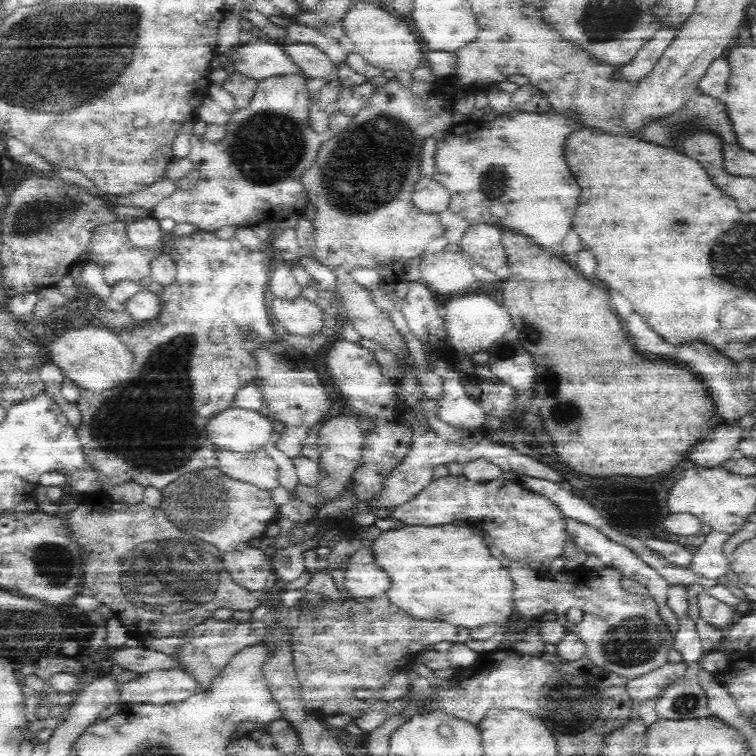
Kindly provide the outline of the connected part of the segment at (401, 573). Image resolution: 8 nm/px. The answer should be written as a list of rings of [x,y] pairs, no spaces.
[[[403,526],[382,531],[376,540],[372,540],[372,563],[390,578],[390,588],[386,590],[390,602],[413,618],[444,620],[449,624],[460,624],[461,628],[478,628],[492,620],[499,624],[510,621],[514,610],[510,575],[488,554],[478,536],[456,526]]]

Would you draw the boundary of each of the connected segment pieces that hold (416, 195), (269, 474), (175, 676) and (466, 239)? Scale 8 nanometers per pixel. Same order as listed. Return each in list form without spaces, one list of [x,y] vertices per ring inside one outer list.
[[[421,176],[413,184],[412,202],[422,212],[442,213],[450,210],[450,193],[434,177]]]
[[[264,448],[247,453],[216,450],[216,468],[234,480],[244,481],[263,491],[280,486],[278,463]]]
[[[178,668],[160,669],[139,674],[119,694],[120,703],[174,704],[200,692],[195,680]]]
[[[487,222],[470,224],[457,245],[459,252],[468,256],[471,268],[476,268],[476,272],[488,272],[490,277],[508,277],[499,226]]]

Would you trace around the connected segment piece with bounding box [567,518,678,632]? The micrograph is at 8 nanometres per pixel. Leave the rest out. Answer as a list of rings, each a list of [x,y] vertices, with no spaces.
[[[568,518],[567,533],[574,543],[574,546],[581,548],[582,551],[588,555],[591,554],[600,558],[607,567],[620,570],[625,577],[631,578],[634,581],[640,582],[643,586],[646,586],[649,591],[649,598],[652,598],[656,602],[660,613],[665,616],[665,620],[671,625],[673,632],[677,632],[678,624],[668,603],[670,584],[668,584],[668,580],[666,580],[662,574],[658,574],[658,572],[648,566],[642,558],[638,558],[638,554],[636,554],[632,548],[628,548],[628,546],[624,546],[624,544],[618,544],[618,542],[610,539],[610,537],[600,532],[596,527]]]

